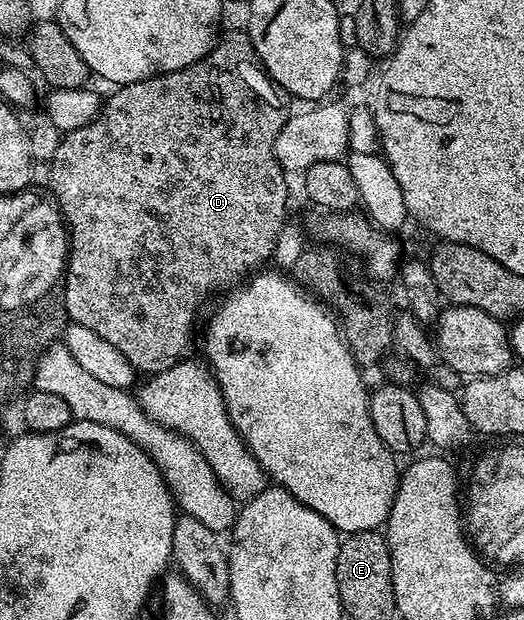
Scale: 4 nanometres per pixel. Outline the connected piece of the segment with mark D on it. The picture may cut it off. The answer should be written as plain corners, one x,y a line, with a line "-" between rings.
240,29
226,35
204,59
199,59
186,69
178,69
166,75
154,75
150,79
129,83
123,90
113,90
116,92
109,99
107,96
103,100
103,108
110,109
116,120
126,123
103,123
98,119
90,121
90,125
82,125
82,129
67,132
52,155
52,191
56,194
54,199
60,214
64,216
70,236
68,261
62,276
62,307
68,310
68,319
71,322
81,323
87,329
94,330
99,337
114,345
140,373
165,371
193,354
192,326
196,323
196,306
207,295
220,290
223,292
261,270
273,258
278,235
290,219
289,176
281,171
274,153
274,141
286,118
284,103
280,100
281,92
273,86
267,71
257,62
256,51
252,48
252,39
247,30

